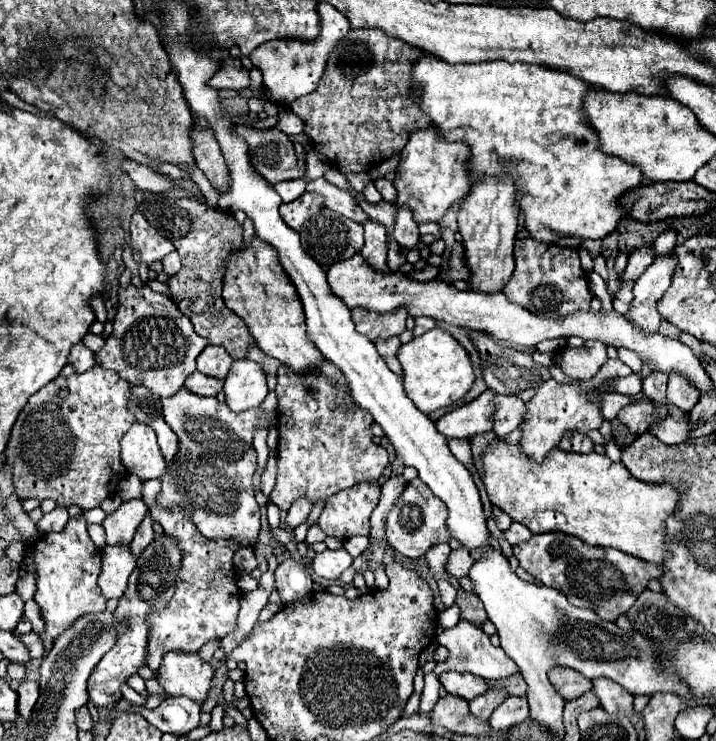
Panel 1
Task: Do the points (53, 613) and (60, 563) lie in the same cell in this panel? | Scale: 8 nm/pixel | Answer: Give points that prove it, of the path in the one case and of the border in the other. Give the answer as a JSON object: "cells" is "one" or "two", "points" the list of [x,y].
{"cells":"one","points":[[62,590]]}

